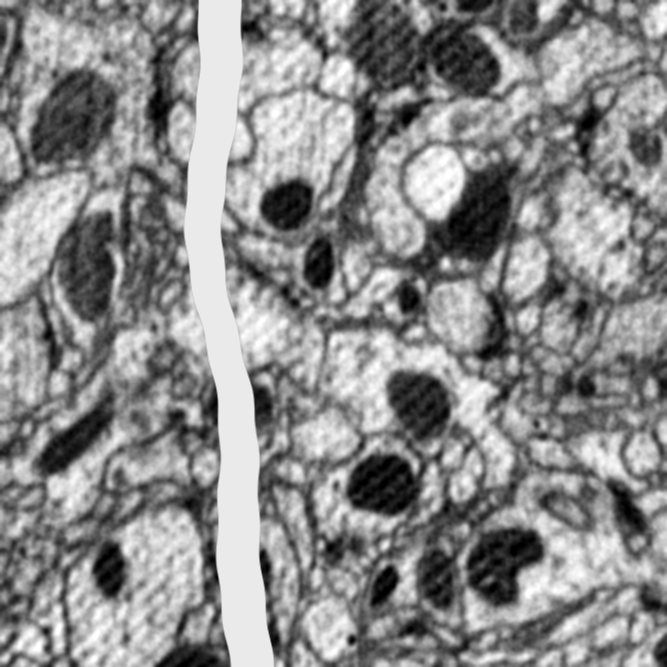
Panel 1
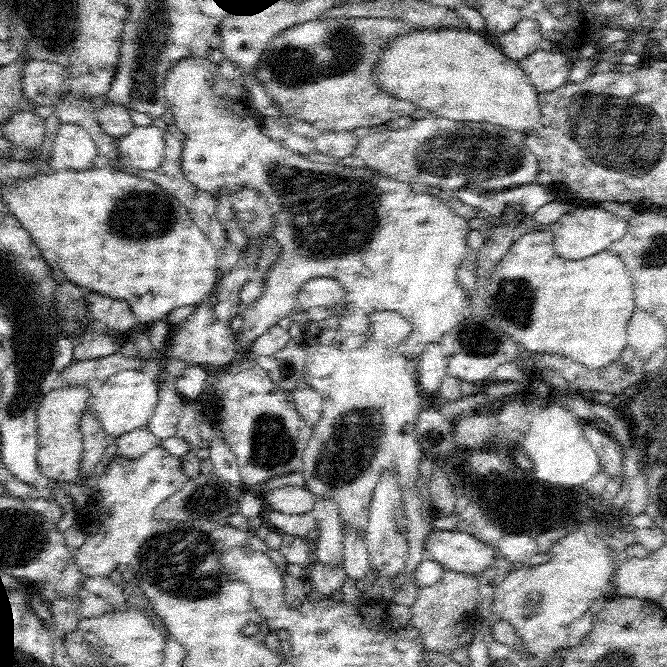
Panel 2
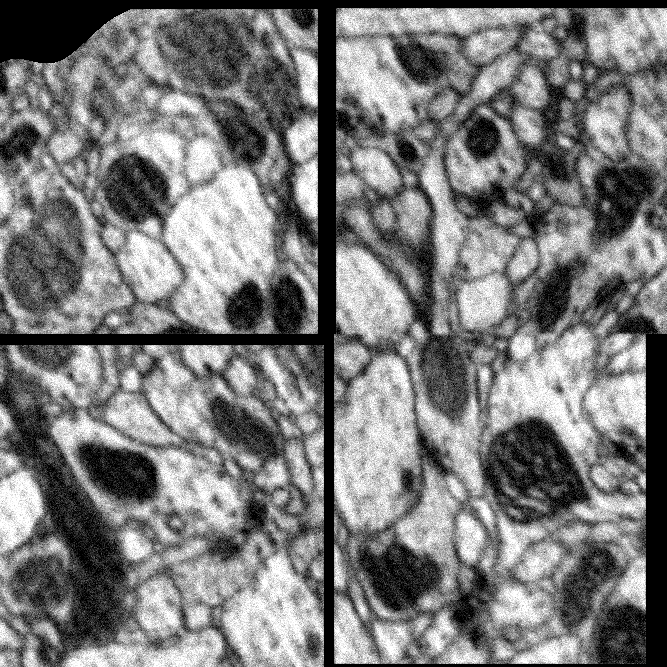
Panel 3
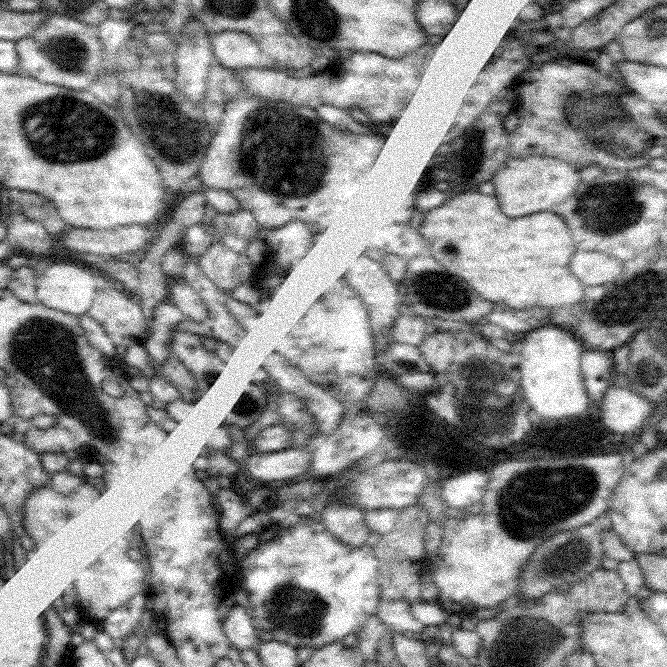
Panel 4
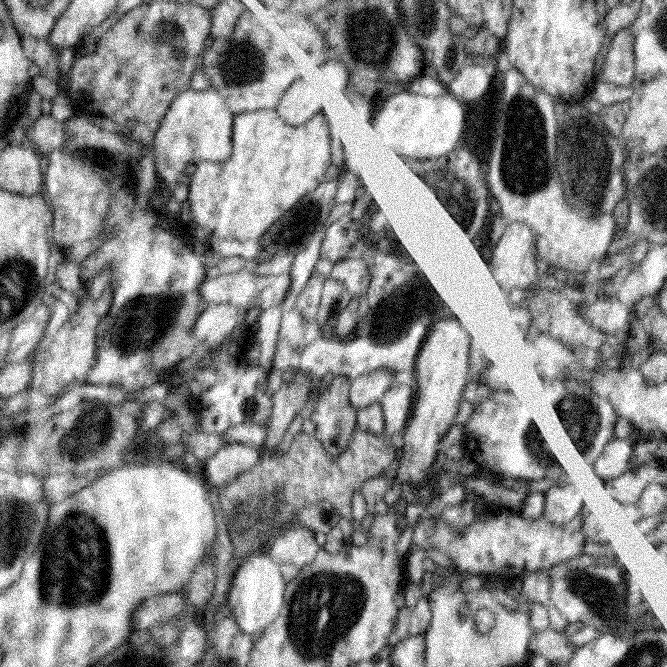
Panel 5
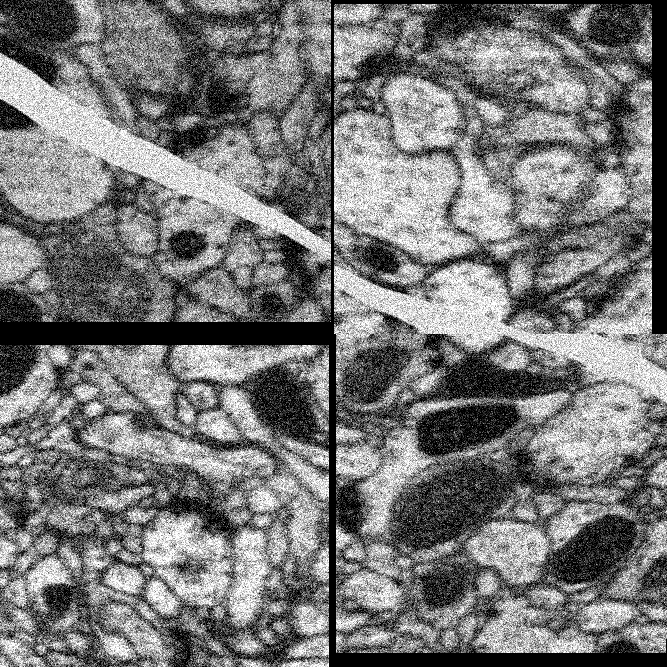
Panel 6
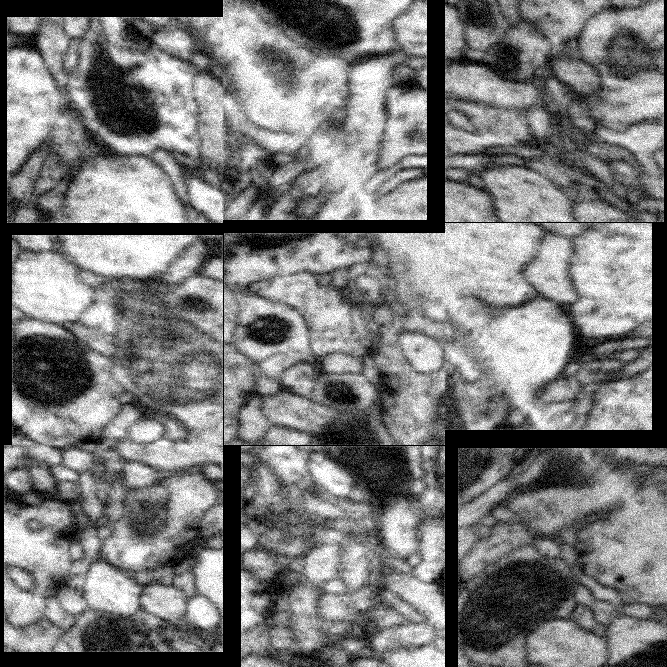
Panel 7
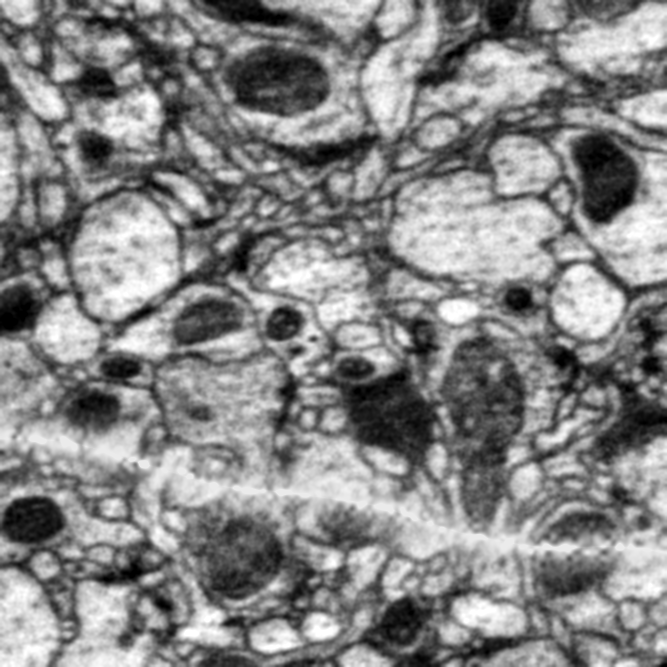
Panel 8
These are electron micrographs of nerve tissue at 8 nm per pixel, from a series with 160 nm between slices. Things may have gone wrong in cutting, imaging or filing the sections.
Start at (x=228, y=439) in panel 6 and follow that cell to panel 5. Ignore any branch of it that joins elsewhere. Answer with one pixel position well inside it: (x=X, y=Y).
(x=395, y=405)

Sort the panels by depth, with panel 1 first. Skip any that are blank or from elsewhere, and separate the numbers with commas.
1, 2, 3, 4, 5, 6, 7, 8

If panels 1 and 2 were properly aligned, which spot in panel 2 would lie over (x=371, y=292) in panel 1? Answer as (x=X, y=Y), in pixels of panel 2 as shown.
(x=440, y=405)

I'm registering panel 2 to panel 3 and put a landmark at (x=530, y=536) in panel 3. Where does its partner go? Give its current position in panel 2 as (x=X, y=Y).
(x=273, y=187)

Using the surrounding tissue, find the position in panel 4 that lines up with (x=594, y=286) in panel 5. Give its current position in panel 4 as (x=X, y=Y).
(x=420, y=591)

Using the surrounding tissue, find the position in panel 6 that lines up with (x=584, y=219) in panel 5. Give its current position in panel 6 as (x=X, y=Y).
(x=405, y=517)

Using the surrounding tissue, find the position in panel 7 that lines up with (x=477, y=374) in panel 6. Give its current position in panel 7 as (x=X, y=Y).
(x=557, y=456)

